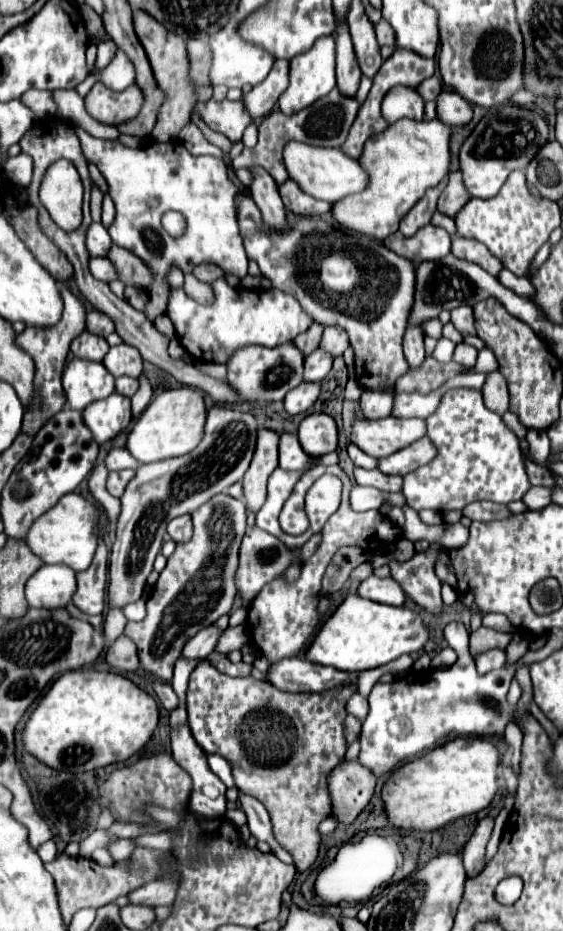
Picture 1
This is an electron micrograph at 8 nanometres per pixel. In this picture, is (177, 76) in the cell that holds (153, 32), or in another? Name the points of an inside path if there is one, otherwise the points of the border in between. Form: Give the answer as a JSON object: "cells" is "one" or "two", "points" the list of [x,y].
{"cells":"one","points":[[162,64]]}

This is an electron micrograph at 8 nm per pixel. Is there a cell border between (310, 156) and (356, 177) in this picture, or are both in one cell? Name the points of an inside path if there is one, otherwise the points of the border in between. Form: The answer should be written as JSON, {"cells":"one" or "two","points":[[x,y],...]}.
{"cells":"one","points":[[333,170]]}

